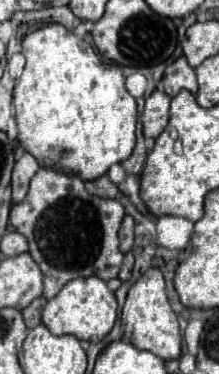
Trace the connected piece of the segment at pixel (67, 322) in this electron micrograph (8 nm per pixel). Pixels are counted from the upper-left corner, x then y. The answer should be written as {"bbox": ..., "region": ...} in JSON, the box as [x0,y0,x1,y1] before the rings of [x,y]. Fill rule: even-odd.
{"bbox":[43,276,117,342],"region":[[[97,276],[75,278],[67,282],[67,286],[63,286],[61,292],[53,300],[49,300],[43,308],[43,324],[51,330],[51,334],[55,336],[71,334],[87,342],[101,342],[111,332],[115,318],[117,318],[115,294]]]}

